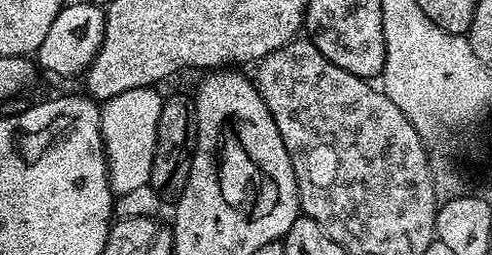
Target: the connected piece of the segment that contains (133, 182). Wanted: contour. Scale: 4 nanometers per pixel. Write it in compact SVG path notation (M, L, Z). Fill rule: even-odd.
M154 87L128 89L101 104L100 129L106 146L106 168L110 174L110 190L115 196L134 195L150 182L152 157L156 151L156 129L160 121L163 92Z

